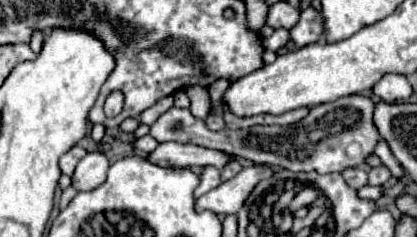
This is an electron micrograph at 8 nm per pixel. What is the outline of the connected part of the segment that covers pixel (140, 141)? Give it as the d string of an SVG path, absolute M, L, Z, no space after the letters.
M148 134L148 136L142 136L142 138L132 138L132 146L136 150L142 150L142 152L152 152L158 146L158 142Z

